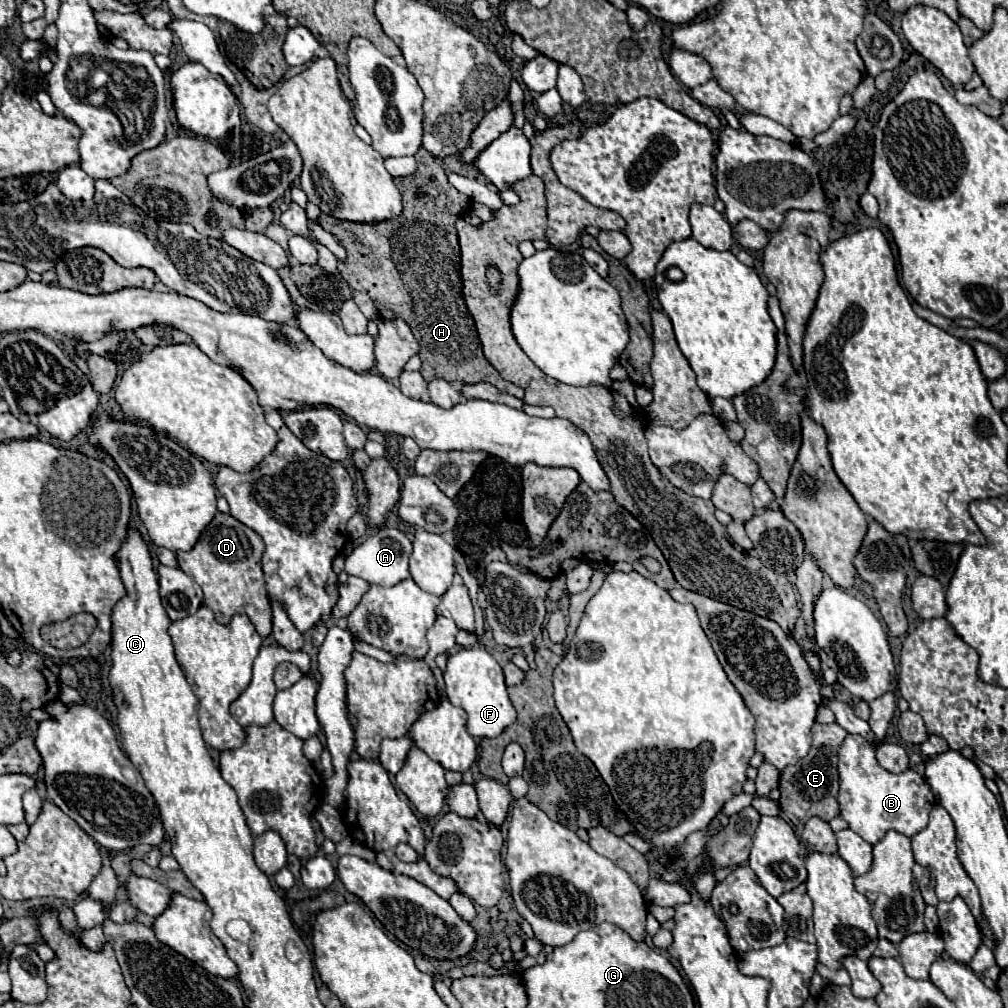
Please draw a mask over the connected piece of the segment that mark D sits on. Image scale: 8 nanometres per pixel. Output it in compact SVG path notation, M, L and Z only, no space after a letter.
M217 513L201 533L195 547L191 551L177 553L177 561L179 569L193 577L203 589L203 605L213 609L217 623L227 625L235 613L245 613L255 625L255 631L261 637L267 637L271 631L271 605L267 601L261 555L263 541L253 529L231 515Z

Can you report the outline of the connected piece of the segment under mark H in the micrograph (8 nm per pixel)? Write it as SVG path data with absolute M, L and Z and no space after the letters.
M421 149L417 153L417 161L421 161L421 163L413 175L395 179L395 185L399 187L399 193L403 197L403 215L401 217L393 217L393 219L387 219L381 223L367 225L367 223L337 221L329 215L319 215L317 223L323 229L327 229L333 237L337 237L339 243L347 251L345 263L337 263L337 269L355 291L367 293L373 299L373 303L379 311L379 317L405 319L405 323L411 327L415 339L421 345L419 357L423 361L421 375L425 381L431 381L433 377L441 377L449 383L451 381L463 381L463 383L485 381L485 383L495 385L503 393L523 399L523 389L505 381L485 359L473 317L467 311L465 299L461 295L461 273L459 273L461 271L461 253L459 253L459 239L455 237L457 235L455 221L461 219L465 211L469 211L471 199L447 183L447 175L445 175L443 167L425 149Z

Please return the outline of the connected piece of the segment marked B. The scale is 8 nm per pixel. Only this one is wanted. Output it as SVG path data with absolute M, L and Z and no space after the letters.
M847 735L839 749L839 783L841 787L837 801L841 817L871 845L881 841L887 831L913 837L925 829L927 817L935 805L933 793L919 773L913 769L907 769L899 775L885 771L875 759L875 749L861 735Z

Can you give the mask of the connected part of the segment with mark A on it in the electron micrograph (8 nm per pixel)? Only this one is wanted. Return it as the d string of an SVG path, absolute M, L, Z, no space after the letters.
M383 527L383 529L375 531L365 543L355 547L345 557L345 573L361 577L367 583L377 583L377 585L383 585L383 587L393 587L393 585L401 583L403 579L411 577L409 575L409 567L407 567L411 551L413 551L413 547L411 547L411 541L405 537L405 533L401 533L399 529Z

